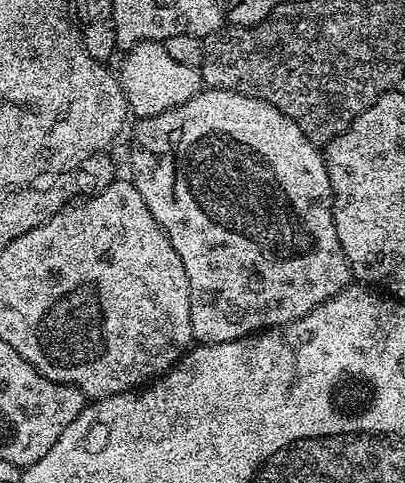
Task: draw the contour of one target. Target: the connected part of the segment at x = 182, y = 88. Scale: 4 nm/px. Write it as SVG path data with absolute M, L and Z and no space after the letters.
M138 42L136 46L128 47L126 54L129 55L121 62L119 77L130 115L134 119L159 116L159 112L167 112L179 104L187 104L191 96L203 89L200 69L179 64L160 42Z

